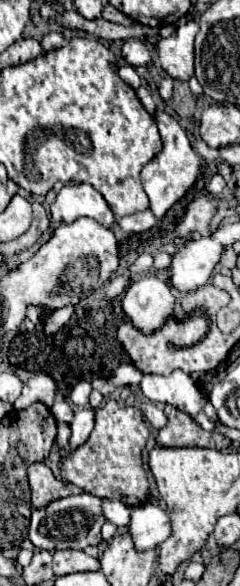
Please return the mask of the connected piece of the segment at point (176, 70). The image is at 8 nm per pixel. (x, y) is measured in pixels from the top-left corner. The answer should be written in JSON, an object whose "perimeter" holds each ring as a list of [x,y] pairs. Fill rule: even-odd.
{"perimeter":[[[187,21],[185,25],[179,25],[173,35],[159,41],[159,61],[169,77],[189,81],[194,76],[194,41],[197,31],[199,25],[195,21]]]}

